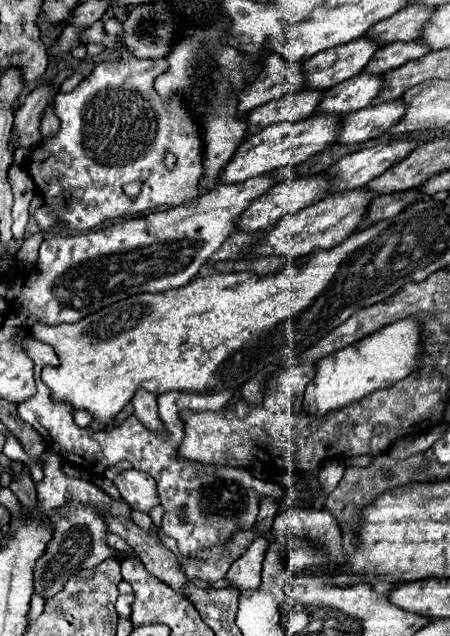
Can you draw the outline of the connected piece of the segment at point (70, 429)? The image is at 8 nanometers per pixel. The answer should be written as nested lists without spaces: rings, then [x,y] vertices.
[[[26,335],[18,337],[22,351],[34,363],[34,383],[36,395],[18,405],[18,415],[26,423],[30,423],[56,451],[64,461],[90,471],[104,473],[108,467],[128,461],[134,469],[150,473],[158,483],[160,503],[164,507],[162,517],[162,533],[176,539],[176,545],[182,555],[198,555],[204,547],[216,547],[230,543],[232,535],[238,531],[248,531],[254,527],[260,499],[262,497],[284,497],[286,491],[278,483],[256,479],[248,469],[242,467],[226,467],[226,465],[204,465],[178,455],[178,447],[184,439],[184,421],[180,413],[184,409],[190,411],[222,411],[232,397],[232,391],[218,393],[188,393],[188,391],[172,391],[162,393],[158,397],[158,415],[166,425],[166,435],[156,437],[146,427],[142,427],[134,417],[128,417],[122,425],[112,427],[110,431],[90,433],[86,429],[76,427],[72,419],[72,411],[68,405],[54,403],[48,399],[48,387],[40,381],[42,365],[56,365],[58,357],[54,349],[46,343],[34,341]]]

